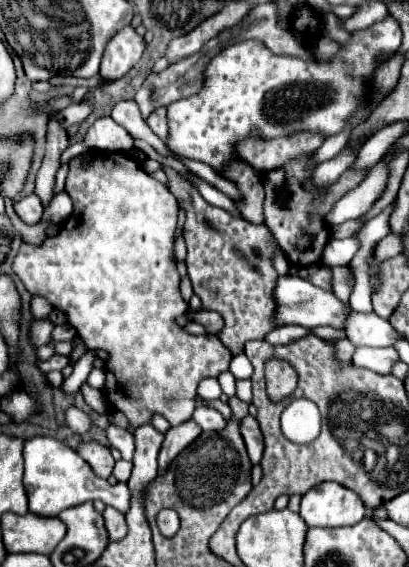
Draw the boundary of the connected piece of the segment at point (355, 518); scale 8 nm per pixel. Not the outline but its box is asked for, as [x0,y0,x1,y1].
[301,482,367,528]

